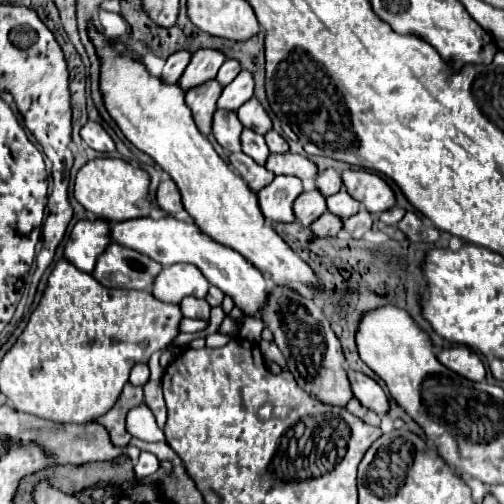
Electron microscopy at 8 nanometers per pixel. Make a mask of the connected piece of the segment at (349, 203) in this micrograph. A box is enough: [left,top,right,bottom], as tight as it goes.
[326,188,360,220]

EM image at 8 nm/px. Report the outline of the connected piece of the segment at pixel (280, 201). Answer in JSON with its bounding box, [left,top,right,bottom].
[258,176,302,222]

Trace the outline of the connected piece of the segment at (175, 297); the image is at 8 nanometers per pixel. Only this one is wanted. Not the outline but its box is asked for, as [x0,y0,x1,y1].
[152,264,208,304]

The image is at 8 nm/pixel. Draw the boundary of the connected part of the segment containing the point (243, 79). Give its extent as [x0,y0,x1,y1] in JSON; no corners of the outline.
[218,70,254,110]

